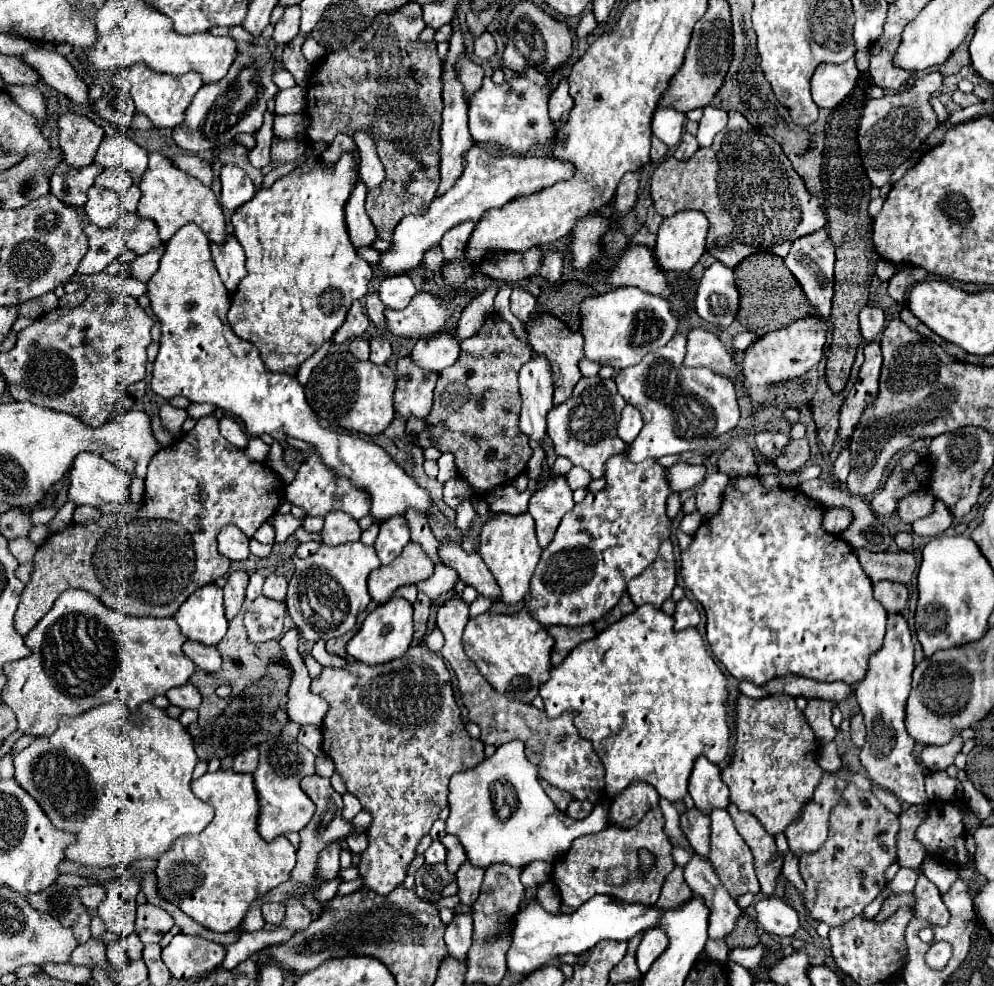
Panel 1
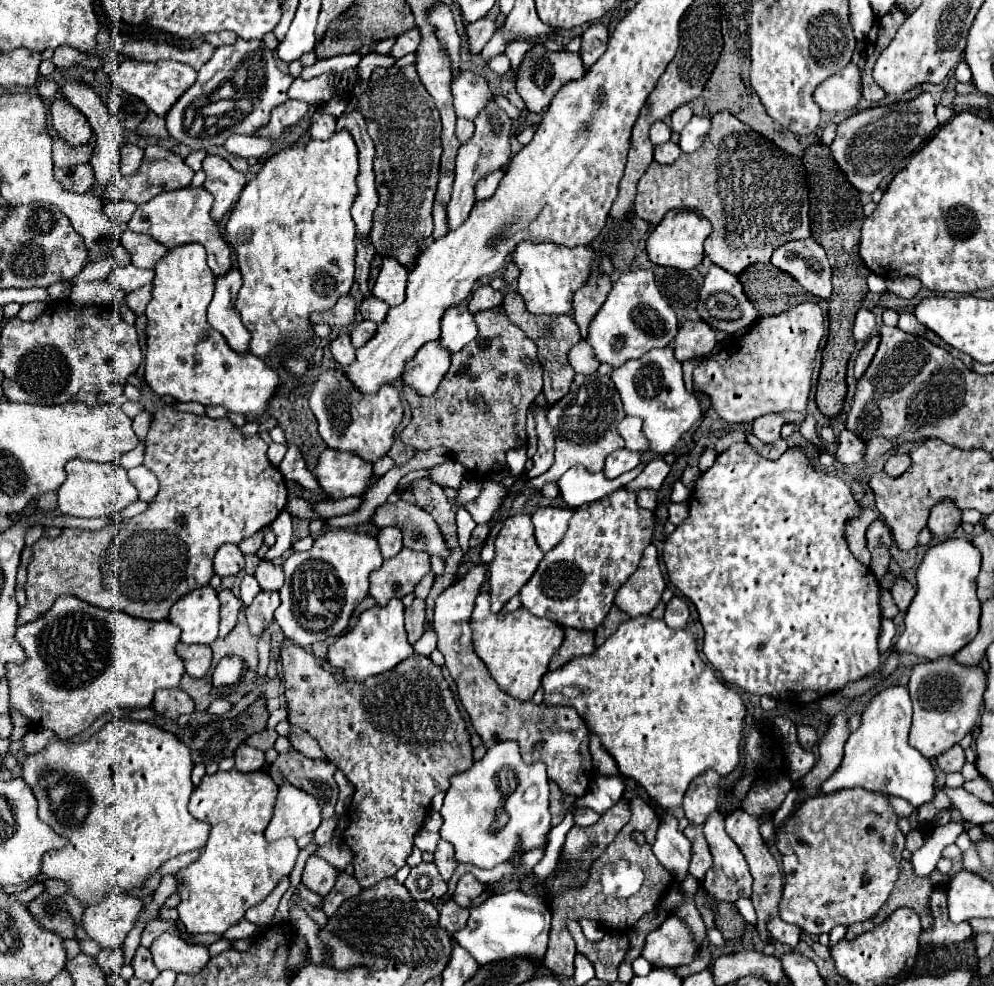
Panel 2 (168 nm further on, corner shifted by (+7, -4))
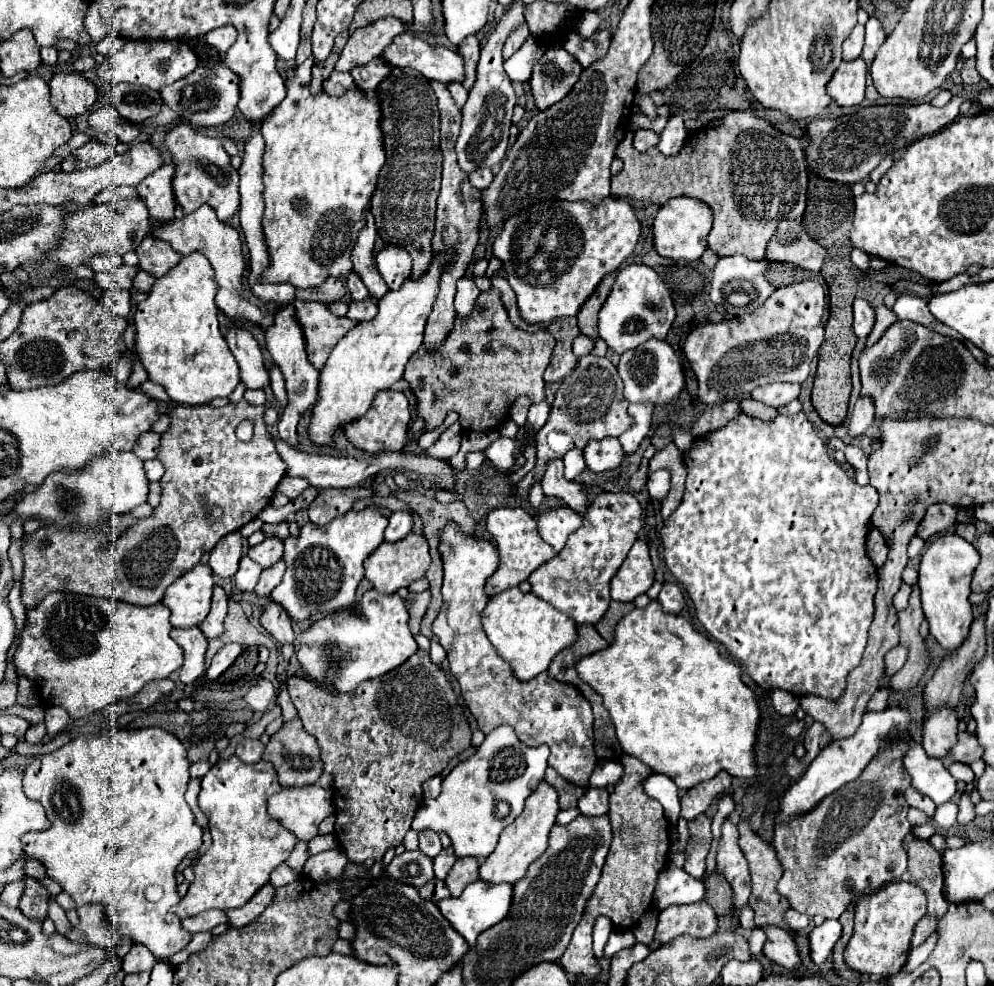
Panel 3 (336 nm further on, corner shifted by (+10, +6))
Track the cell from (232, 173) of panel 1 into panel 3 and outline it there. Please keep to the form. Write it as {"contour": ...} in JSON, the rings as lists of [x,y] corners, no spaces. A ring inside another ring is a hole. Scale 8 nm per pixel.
{"contour":[[[188,124],[176,126],[166,136],[166,148],[172,152],[172,160],[176,162],[176,174],[172,180],[176,202],[184,212],[196,210],[200,204],[212,206],[218,220],[226,222],[240,206],[238,194],[238,172],[230,164],[230,156],[222,148],[220,140],[202,136],[198,130],[190,128]]]}

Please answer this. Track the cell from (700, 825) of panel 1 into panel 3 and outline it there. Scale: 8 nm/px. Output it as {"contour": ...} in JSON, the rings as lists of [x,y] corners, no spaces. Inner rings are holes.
{"contour":[[[702,814],[696,816],[694,820],[688,822],[688,842],[686,842],[686,864],[684,870],[694,876],[694,878],[702,878],[704,868],[706,868],[706,856],[710,852],[710,844],[712,844],[712,830],[710,830],[712,820]]]}

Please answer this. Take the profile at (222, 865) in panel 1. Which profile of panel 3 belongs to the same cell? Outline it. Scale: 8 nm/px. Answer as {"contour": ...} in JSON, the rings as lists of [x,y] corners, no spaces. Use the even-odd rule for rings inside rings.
{"contour":[[[236,756],[224,758],[210,768],[202,778],[198,806],[208,814],[212,834],[210,850],[194,866],[194,882],[178,904],[180,918],[192,918],[206,910],[234,910],[242,908],[264,884],[270,874],[288,860],[294,850],[296,836],[266,814],[266,800],[280,790],[276,768],[270,762],[242,764]]]}

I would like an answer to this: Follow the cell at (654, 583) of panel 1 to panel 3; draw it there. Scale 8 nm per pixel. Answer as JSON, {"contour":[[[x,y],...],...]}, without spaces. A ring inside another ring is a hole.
{"contour":[[[638,540],[610,584],[610,596],[618,602],[632,602],[636,596],[646,594],[654,584],[654,566],[648,546]]]}

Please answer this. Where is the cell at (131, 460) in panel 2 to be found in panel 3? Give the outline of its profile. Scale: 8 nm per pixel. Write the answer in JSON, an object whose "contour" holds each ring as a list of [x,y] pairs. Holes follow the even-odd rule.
{"contour":[[[146,432],[138,438],[138,444],[134,444],[132,452],[140,458],[140,460],[150,460],[156,456],[158,452],[158,442],[160,442],[160,436],[156,432]]]}

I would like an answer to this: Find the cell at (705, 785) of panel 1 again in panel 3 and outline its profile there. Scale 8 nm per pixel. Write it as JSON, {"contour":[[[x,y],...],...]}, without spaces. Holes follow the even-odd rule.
{"contour":[[[718,772],[712,780],[690,788],[680,800],[682,802],[682,814],[680,816],[686,818],[686,820],[692,820],[698,814],[704,814],[708,810],[708,806],[722,792],[726,792],[730,788],[730,782],[732,782],[732,776],[728,772]]]}

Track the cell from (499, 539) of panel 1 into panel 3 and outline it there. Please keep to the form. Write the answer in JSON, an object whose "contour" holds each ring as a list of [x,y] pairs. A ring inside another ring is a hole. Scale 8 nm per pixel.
{"contour":[[[498,508],[498,510],[490,512],[488,532],[496,540],[496,548],[498,548],[498,556],[500,556],[498,570],[486,580],[486,594],[488,596],[494,596],[494,594],[498,594],[502,590],[518,586],[540,564],[544,564],[544,562],[548,562],[548,560],[552,560],[556,556],[556,552],[550,548],[550,544],[546,544],[540,538],[534,516],[530,512],[526,512],[526,510],[522,510],[522,508]]]}

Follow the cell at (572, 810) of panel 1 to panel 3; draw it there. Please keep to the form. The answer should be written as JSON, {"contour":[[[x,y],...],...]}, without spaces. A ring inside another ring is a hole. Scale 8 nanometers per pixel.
{"contour":[[[590,788],[586,794],[578,800],[578,810],[584,816],[602,816],[608,812],[608,790]]]}

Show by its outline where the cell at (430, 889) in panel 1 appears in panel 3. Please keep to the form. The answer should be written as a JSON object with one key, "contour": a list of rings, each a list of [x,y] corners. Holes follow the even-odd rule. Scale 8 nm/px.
{"contour":[[[420,850],[404,852],[402,856],[394,856],[394,860],[384,870],[384,874],[392,880],[410,884],[414,888],[422,888],[426,882],[434,878],[432,858],[428,858]]]}

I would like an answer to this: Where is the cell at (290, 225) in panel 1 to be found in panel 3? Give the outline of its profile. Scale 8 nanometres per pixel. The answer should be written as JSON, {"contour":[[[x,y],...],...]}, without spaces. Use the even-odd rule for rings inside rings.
{"contour":[[[313,56],[296,68],[296,76],[286,82],[288,96],[274,108],[274,112],[262,122],[260,132],[266,142],[262,156],[262,234],[268,246],[270,264],[262,274],[262,284],[292,284],[294,288],[316,288],[330,276],[348,276],[352,272],[350,252],[358,232],[364,226],[362,210],[370,202],[376,188],[378,172],[384,166],[382,132],[380,132],[380,108],[376,96],[368,98],[360,90],[350,90],[342,98],[328,94],[312,96],[308,90]]]}

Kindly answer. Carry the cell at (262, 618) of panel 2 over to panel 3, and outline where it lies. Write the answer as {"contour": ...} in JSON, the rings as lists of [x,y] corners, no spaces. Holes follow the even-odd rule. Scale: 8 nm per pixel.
{"contour":[[[280,560],[278,564],[274,564],[272,568],[262,570],[260,580],[258,580],[258,586],[256,586],[256,590],[254,590],[256,596],[258,596],[258,598],[266,598],[266,596],[270,596],[270,592],[272,592],[272,590],[276,588],[276,584],[282,580],[284,570],[286,570],[284,560]]]}

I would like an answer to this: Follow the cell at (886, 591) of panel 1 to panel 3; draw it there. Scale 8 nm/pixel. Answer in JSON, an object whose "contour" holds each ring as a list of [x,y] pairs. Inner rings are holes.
{"contour":[[[902,584],[900,590],[896,592],[896,596],[892,598],[892,604],[896,610],[904,610],[906,604],[908,604],[908,596],[910,596],[910,586],[908,584]]]}

